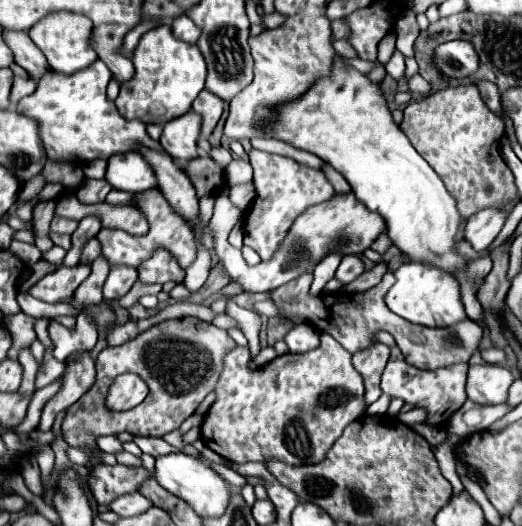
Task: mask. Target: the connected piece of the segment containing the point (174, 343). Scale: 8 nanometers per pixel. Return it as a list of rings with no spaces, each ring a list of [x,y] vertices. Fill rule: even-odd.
[[[192,316],[166,320],[138,334],[122,346],[110,346],[96,358],[96,382],[72,406],[66,408],[62,420],[62,438],[72,448],[97,448],[98,436],[114,432],[132,432],[136,436],[164,436],[176,428],[198,408],[206,394],[216,386],[222,372],[224,354],[236,344],[226,330]],[[118,372],[136,372],[148,384],[148,396],[130,412],[110,412],[104,406],[110,380]]]

